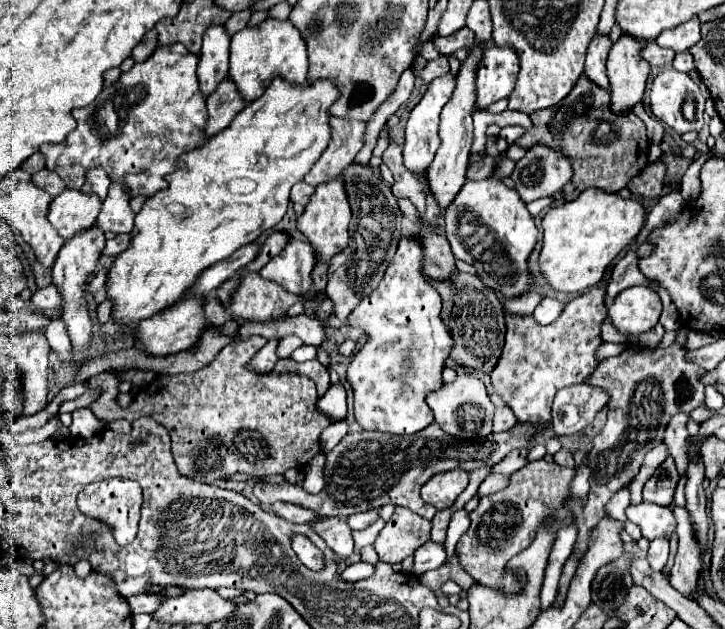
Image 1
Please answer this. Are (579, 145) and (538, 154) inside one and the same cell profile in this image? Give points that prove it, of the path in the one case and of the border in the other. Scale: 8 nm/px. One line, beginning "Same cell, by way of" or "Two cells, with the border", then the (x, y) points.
Two cells, with the border (527, 150), (532, 145), (544, 143), (558, 150), (563, 150), (564, 154), (571, 158), (574, 175), (571, 182), (562, 192)

